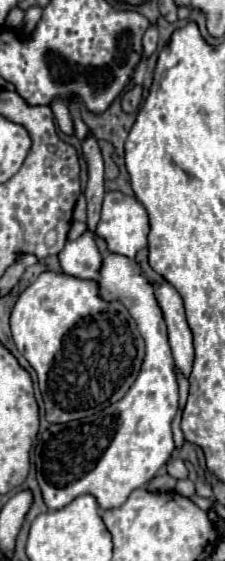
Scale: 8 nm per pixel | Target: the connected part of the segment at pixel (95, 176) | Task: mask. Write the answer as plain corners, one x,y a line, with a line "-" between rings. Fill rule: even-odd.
88,133
86,141
82,141
82,149
88,161
88,187
84,191
86,201
88,201
88,229
94,235
94,241
98,245
98,251
102,255
110,253
106,249
106,243
102,241
102,237
96,235
96,227
98,227
98,217
100,217
100,209
102,209
102,201
104,201
104,163
102,163
102,155
96,143
96,137
92,133

